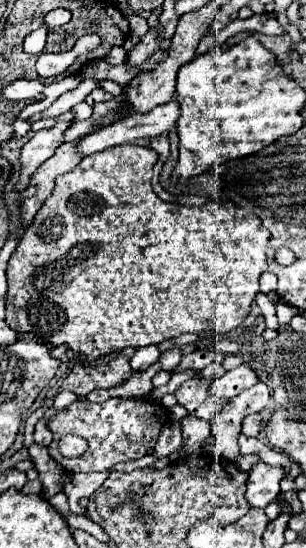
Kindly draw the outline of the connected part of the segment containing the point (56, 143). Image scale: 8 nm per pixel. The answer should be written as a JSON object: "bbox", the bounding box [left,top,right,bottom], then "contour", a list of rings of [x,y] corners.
{"bbox":[17,122,71,190],"contour":[[[57,122],[53,128],[43,128],[35,132],[35,136],[21,148],[21,178],[17,190],[25,190],[29,186],[35,170],[49,160],[55,150],[63,144],[63,134],[71,126],[71,122]]]}

